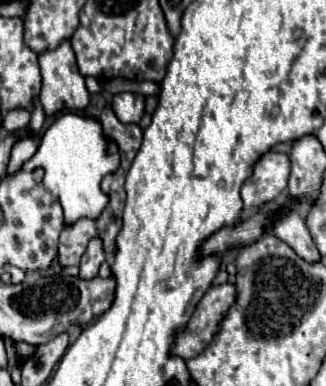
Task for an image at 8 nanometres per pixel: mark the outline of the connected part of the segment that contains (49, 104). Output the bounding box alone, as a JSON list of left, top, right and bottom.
[38,39,88,115]

